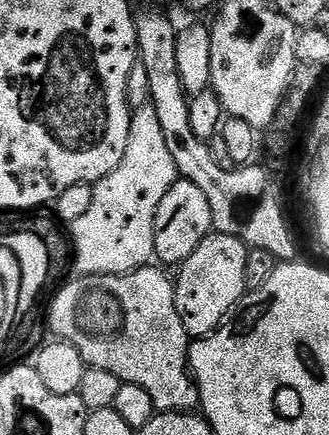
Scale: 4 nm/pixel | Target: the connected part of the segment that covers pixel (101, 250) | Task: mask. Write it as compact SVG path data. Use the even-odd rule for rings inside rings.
M148 103L129 119L127 151L119 167L111 171L93 188L91 207L71 223L73 245L77 248L77 270L81 275L131 273L146 268L154 260L155 211L163 203L163 195L179 179L175 159L163 140L163 130L155 107Z

